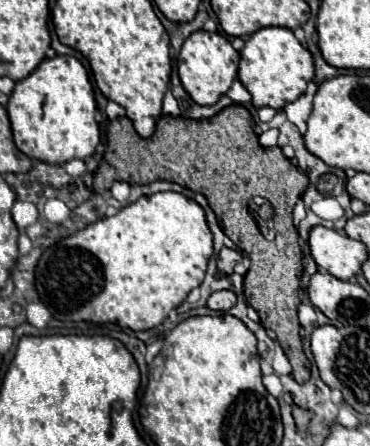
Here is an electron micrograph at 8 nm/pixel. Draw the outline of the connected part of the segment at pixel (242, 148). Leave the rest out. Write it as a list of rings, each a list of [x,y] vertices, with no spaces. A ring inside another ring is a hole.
[[[240,104],[224,108],[212,116],[212,120],[192,120],[182,116],[162,116],[160,120],[168,120],[168,138],[158,138],[158,144],[152,144],[154,138],[142,140],[130,118],[122,116],[112,120],[108,126],[108,146],[104,154],[106,162],[114,166],[118,180],[126,180],[128,184],[150,184],[160,178],[178,182],[180,186],[208,198],[208,204],[218,214],[218,222],[222,230],[226,230],[226,236],[250,258],[250,268],[244,278],[244,294],[248,304],[258,312],[262,326],[276,332],[278,342],[294,368],[292,376],[296,382],[308,382],[310,362],[302,350],[298,324],[298,276],[302,276],[302,252],[298,244],[298,230],[292,224],[292,208],[296,198],[308,188],[308,176],[282,154],[280,146],[260,146],[250,124],[252,116]],[[148,146],[152,146],[152,168],[148,168]],[[138,162],[142,164],[140,168],[136,166]],[[254,196],[266,198],[274,208],[276,238],[272,242],[262,238],[258,224],[248,212],[246,200],[252,200]]]

